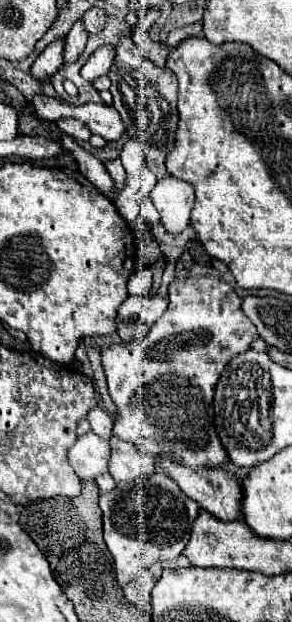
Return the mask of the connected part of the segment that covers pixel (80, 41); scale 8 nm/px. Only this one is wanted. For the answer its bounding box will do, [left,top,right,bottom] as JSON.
[61,18,89,66]

